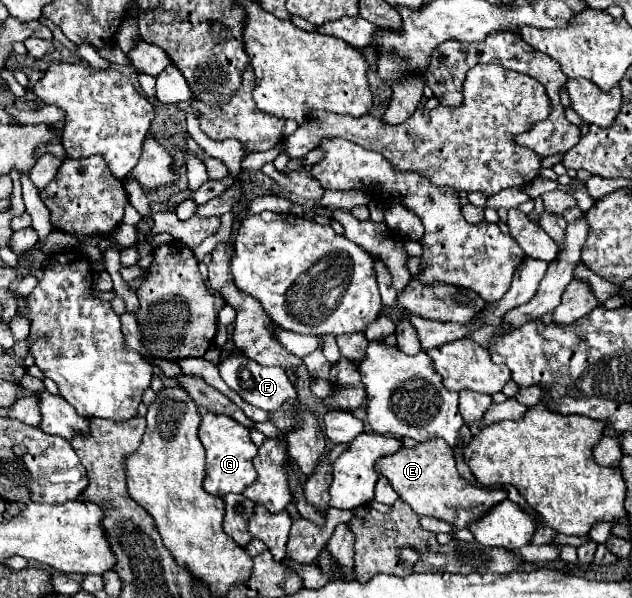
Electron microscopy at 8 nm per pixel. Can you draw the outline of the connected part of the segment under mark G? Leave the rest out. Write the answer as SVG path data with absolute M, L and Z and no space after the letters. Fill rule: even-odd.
M206 412L202 416L198 438L202 446L206 448L206 478L204 478L204 490L214 496L224 496L228 492L240 494L244 488L256 482L256 470L252 460L258 454L258 446L250 440L248 428L242 424L236 424L230 416L220 416L214 412Z

